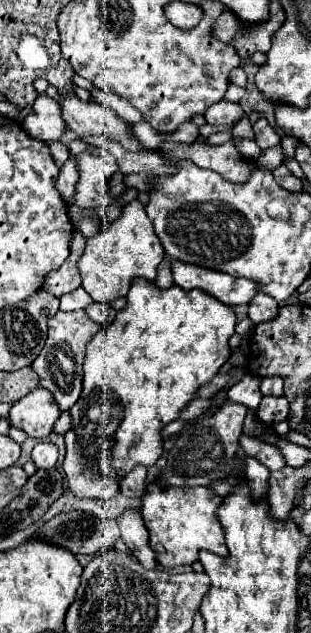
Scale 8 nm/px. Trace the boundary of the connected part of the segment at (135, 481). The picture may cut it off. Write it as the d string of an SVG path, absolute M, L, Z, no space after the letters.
M135 466L127 476L121 478L119 492L125 496L141 496L145 492L145 466Z

